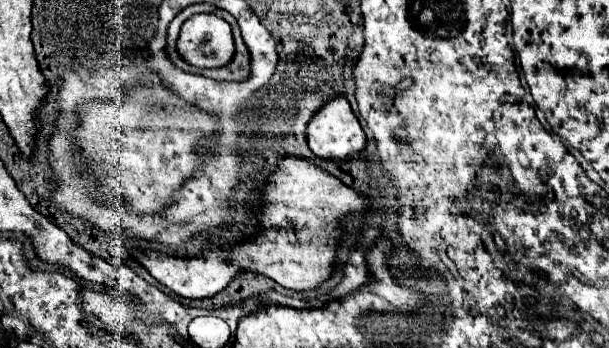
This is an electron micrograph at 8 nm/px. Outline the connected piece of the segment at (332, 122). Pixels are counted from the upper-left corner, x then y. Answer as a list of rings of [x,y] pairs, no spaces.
[[[337,97],[335,101],[329,101],[325,105],[325,109],[319,109],[319,113],[309,123],[307,141],[309,141],[309,149],[317,157],[327,159],[327,161],[335,161],[335,163],[343,163],[349,155],[363,151],[367,145],[367,137],[359,125],[357,117],[353,115],[347,99],[343,99],[343,97]]]

